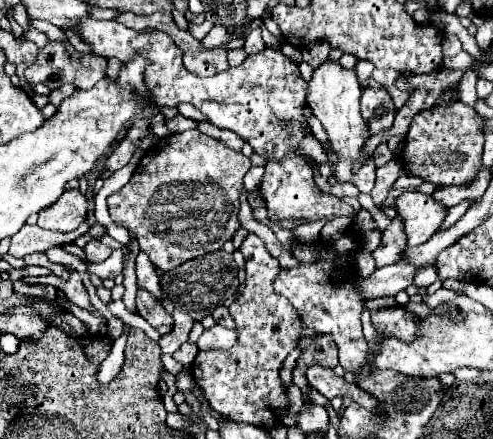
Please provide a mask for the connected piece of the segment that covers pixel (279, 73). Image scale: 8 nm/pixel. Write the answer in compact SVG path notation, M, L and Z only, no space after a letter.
M89 18L81 24L79 38L93 50L93 54L101 54L105 58L117 56L121 62L127 62L135 52L145 54L151 62L145 70L145 82L153 92L155 104L175 108L181 102L189 102L207 118L209 124L233 130L249 142L253 150L267 160L259 192L267 204L271 220L305 218L311 222L319 218L350 216L355 220L357 217L358 212L339 197L323 194L317 188L313 162L297 148L309 128L309 120L305 116L305 80L299 74L299 66L281 50L265 48L259 54L247 56L237 68L227 68L215 76L201 78L187 72L181 60L181 48L177 48L165 32L141 34L115 20Z

